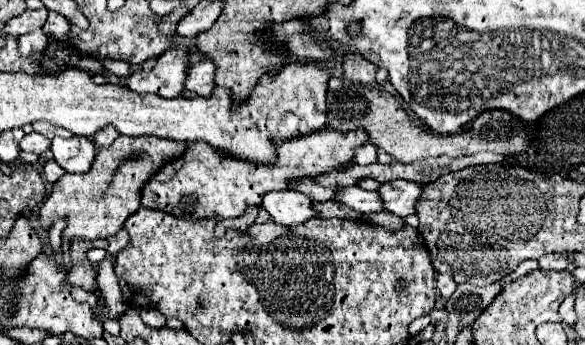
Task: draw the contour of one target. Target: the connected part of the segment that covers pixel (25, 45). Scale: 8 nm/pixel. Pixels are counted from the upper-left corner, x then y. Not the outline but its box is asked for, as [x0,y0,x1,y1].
[19,30,49,56]

